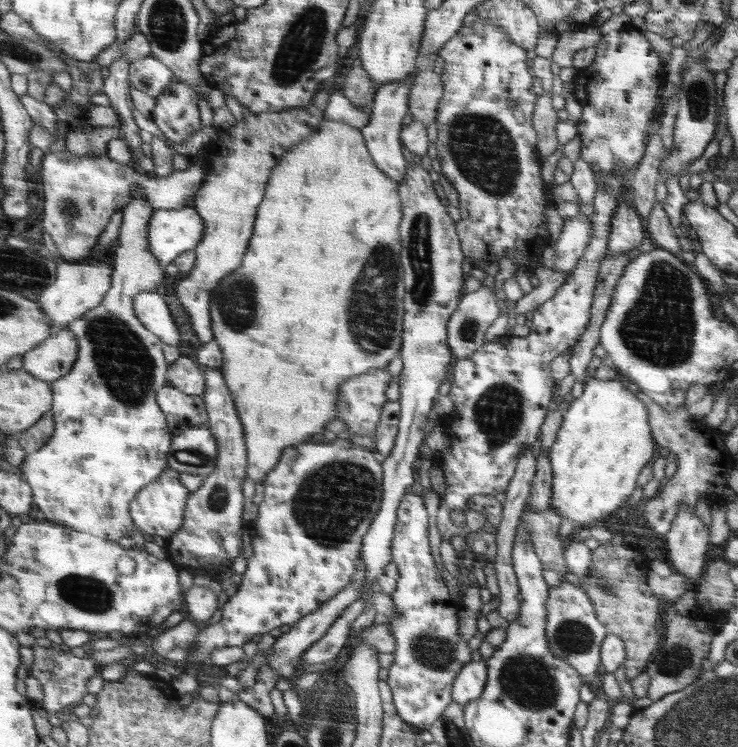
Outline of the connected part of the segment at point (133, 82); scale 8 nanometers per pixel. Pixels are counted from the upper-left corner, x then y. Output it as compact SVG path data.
M147 56L130 63L130 86L157 97L166 86L175 81L174 72L169 65L155 56Z

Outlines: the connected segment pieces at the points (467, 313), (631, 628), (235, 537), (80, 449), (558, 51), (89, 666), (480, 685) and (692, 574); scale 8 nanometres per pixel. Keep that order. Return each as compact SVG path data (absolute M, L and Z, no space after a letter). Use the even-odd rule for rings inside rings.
M490 279L478 291L466 293L449 322L449 345L456 361L470 357L485 343L484 333L504 311L503 302L494 295Z
M623 532L613 535L610 542L600 544L591 551L592 571L581 586L590 596L598 620L605 625L608 634L618 636L625 644L625 674L631 682L644 672L646 660L652 656L660 640L656 636L660 600L652 594L653 589L649 587L650 562L647 562L646 557L636 549L636 545L630 543L630 539Z
M208 366L200 369L205 376L206 389L202 394L208 408L209 428L213 432L218 444L217 464L202 482L202 487L192 494L185 507L184 520L181 530L167 539L168 558L176 564L188 564L188 566L226 566L240 556L242 542L240 542L240 530L242 530L242 482L246 476L246 443L245 435L240 424L240 418L236 414L235 402L224 382L220 369L212 370Z
M136 191L124 211L120 246L114 256L113 287L100 307L69 326L81 344L81 355L70 375L53 384L55 405L52 412L56 416L57 432L44 448L23 462L21 471L32 485L36 507L45 513L46 520L111 541L133 538L132 534L136 534L130 516L130 502L169 466L168 455L174 437L157 398L154 398L166 386L168 364L162 356L163 340L156 333L148 332L134 310L135 296L155 290L164 276L161 264L147 242L147 228L153 216L152 204L147 201L144 191Z
M598 26L563 32L557 37L557 45L551 58L558 66L570 68L573 66L573 58L576 52L588 47L597 47L602 37L603 34Z
M35 645L35 663L30 672L38 677L45 688L45 706L49 714L64 715L66 711L82 702L82 698L88 694L88 679L100 672L102 665L88 656L87 658L76 657L70 651L66 652L56 647L44 647Z
M472 661L465 664L453 684L452 700L464 706L470 700L478 698L487 681L485 661Z
M682 505L666 540L668 563L674 572L687 576L691 581L700 580L704 570L704 556L708 550L708 527L699 517L699 510Z

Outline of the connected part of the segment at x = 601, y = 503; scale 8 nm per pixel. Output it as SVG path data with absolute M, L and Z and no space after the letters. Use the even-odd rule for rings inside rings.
M620 376L612 381L588 379L582 396L567 404L561 429L550 447L548 457L553 469L553 502L548 512L573 520L575 525L586 522L582 526L591 526L588 522L596 522L618 510L634 492L636 478L640 478L638 474L654 458L653 432L650 432L652 416L638 396L626 388L626 383Z

